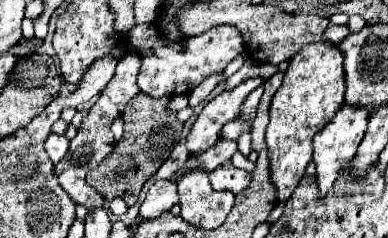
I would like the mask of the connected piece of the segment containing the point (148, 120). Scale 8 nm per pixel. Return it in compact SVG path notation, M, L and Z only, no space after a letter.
M142 92L126 104L122 118L126 122L124 136L118 140L114 152L98 168L88 172L88 184L96 188L106 200L120 196L128 206L134 206L144 182L158 172L172 148L180 142L184 124L176 118L176 112L168 108L168 98L150 98Z

